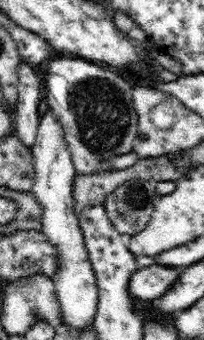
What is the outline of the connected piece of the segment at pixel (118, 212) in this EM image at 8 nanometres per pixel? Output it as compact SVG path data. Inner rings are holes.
M128 180L120 188L116 188L114 192L110 192L106 196L103 206L115 231L126 237L144 231L151 220L154 200L158 197L155 186L155 182L148 180Z

